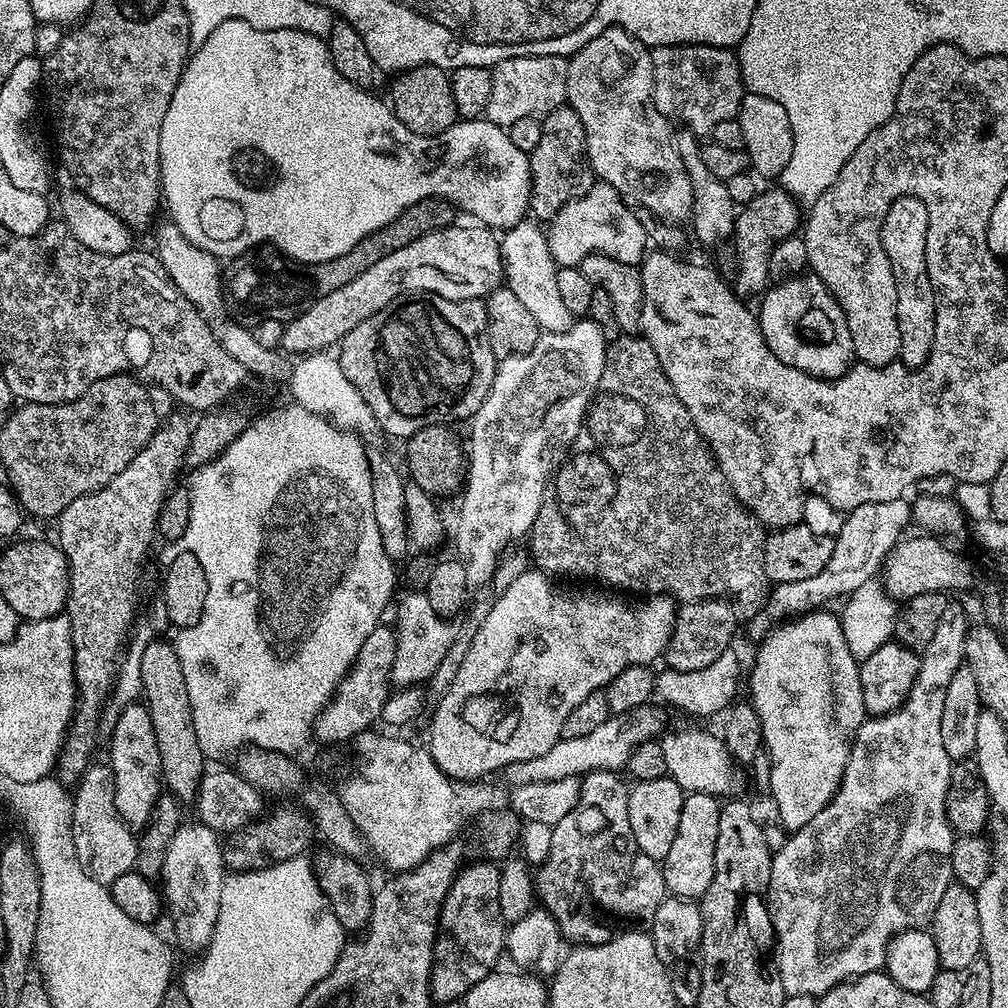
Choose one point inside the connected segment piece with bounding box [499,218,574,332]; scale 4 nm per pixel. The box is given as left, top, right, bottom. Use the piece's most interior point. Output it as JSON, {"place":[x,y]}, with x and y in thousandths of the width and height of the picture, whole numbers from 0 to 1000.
{"place":[525,267]}

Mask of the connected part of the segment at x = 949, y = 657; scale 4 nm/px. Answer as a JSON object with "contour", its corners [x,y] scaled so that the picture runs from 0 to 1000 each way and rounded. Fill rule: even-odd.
{"contour":[[[942,597],[931,616],[931,622],[923,641],[913,651],[913,664],[909,676],[893,702],[879,707],[877,710],[866,710],[858,713],[849,726],[849,733],[845,736],[845,743],[839,756],[837,770],[833,774],[833,782],[825,790],[825,794],[800,819],[789,822],[786,829],[773,842],[769,842],[764,863],[764,875],[760,886],[762,906],[766,909],[766,924],[768,926],[768,945],[770,944],[769,967],[782,988],[805,988],[813,990],[818,988],[824,980],[829,980],[838,972],[848,972],[850,968],[858,968],[864,964],[871,964],[877,960],[877,951],[881,945],[881,936],[893,925],[904,921],[917,921],[924,914],[927,903],[931,903],[931,895],[935,887],[946,876],[944,868],[944,834],[946,826],[942,815],[938,812],[938,784],[942,776],[942,764],[946,755],[939,750],[934,733],[935,698],[938,695],[938,683],[943,670],[957,658],[956,642],[958,629],[962,622],[960,611],[956,603],[948,597]]]}

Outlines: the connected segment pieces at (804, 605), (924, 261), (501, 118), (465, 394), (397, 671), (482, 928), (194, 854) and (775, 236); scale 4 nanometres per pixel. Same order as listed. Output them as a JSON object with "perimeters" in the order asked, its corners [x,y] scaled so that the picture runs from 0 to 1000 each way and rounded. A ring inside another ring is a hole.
{"perimeters":[[[[897,494],[883,498],[863,498],[840,509],[835,526],[827,534],[829,541],[827,550],[823,550],[823,558],[819,558],[819,562],[815,562],[815,565],[812,565],[808,573],[796,573],[796,577],[772,579],[763,586],[758,602],[745,612],[746,616],[742,619],[742,627],[747,631],[747,636],[757,635],[767,622],[775,617],[799,607],[816,604],[824,600],[821,599],[824,595],[832,596],[834,593],[839,593],[847,585],[851,585],[855,577],[867,574],[874,566],[883,546],[893,539],[898,531],[897,523],[903,520],[905,515],[902,497]]],[[[896,194],[889,197],[876,217],[876,247],[887,271],[891,292],[892,358],[901,365],[913,365],[922,355],[929,334],[929,290],[923,280],[919,231],[922,213],[913,197]]],[[[519,56],[494,62],[488,67],[486,105],[482,105],[480,115],[502,129],[518,117],[539,117],[557,106],[563,97],[563,61],[562,56]]],[[[410,290],[407,294],[396,294],[391,300],[379,304],[379,308],[375,308],[375,312],[367,312],[367,315],[363,315],[363,319],[355,319],[355,323],[351,323],[351,327],[347,327],[347,331],[343,331],[337,338],[335,352],[343,375],[347,375],[347,379],[351,379],[351,387],[355,387],[355,391],[359,391],[363,403],[367,403],[376,428],[378,430],[386,429],[387,432],[398,433],[398,435],[407,434],[413,428],[419,427],[420,424],[432,421],[448,423],[451,422],[451,417],[467,418],[474,403],[478,403],[478,399],[482,399],[482,391],[486,391],[494,360],[484,334],[483,301],[480,298],[447,298],[426,290]]],[[[409,585],[404,588],[392,600],[393,617],[391,624],[394,637],[394,649],[391,653],[388,678],[398,684],[420,680],[428,675],[431,665],[442,653],[442,645],[446,645],[448,638],[452,636],[453,624],[447,623],[441,612],[431,607],[421,585]]],[[[483,852],[461,856],[440,892],[429,947],[427,982],[434,997],[457,992],[493,959],[502,944],[502,918],[494,899],[496,861]]],[[[197,815],[180,816],[173,831],[169,831],[169,843],[165,843],[165,855],[161,855],[158,872],[163,873],[161,893],[166,908],[167,905],[171,908],[175,933],[187,944],[201,945],[210,933],[216,903],[220,899],[223,868],[222,839],[215,825]]],[[[773,185],[755,188],[748,200],[737,203],[730,211],[730,229],[724,239],[730,245],[730,278],[728,286],[735,295],[753,295],[763,285],[762,261],[766,245],[781,234],[787,233],[796,222],[796,206],[783,190]]]]}

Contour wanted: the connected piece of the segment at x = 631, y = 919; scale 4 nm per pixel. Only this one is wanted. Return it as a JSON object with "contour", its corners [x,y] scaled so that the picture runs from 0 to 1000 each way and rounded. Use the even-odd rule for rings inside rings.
{"contour":[[[622,777],[617,782],[611,782],[611,786],[607,786],[607,782],[603,782],[603,790],[591,790],[591,802],[583,802],[583,806],[566,806],[565,808],[562,808],[562,812],[558,812],[558,815],[547,818],[546,825],[548,825],[548,829],[545,828],[543,830],[544,849],[540,852],[539,857],[531,862],[530,876],[535,896],[552,913],[559,932],[563,935],[568,933],[566,935],[568,938],[596,937],[597,935],[606,933],[608,929],[616,925],[638,922],[640,919],[646,918],[653,899],[659,894],[661,882],[659,880],[658,860],[649,851],[645,851],[641,847],[637,847],[637,843],[633,843],[633,835],[629,835],[629,823],[625,823],[623,784],[624,779]],[[599,909],[607,909],[608,917],[595,917],[598,915]]]}

